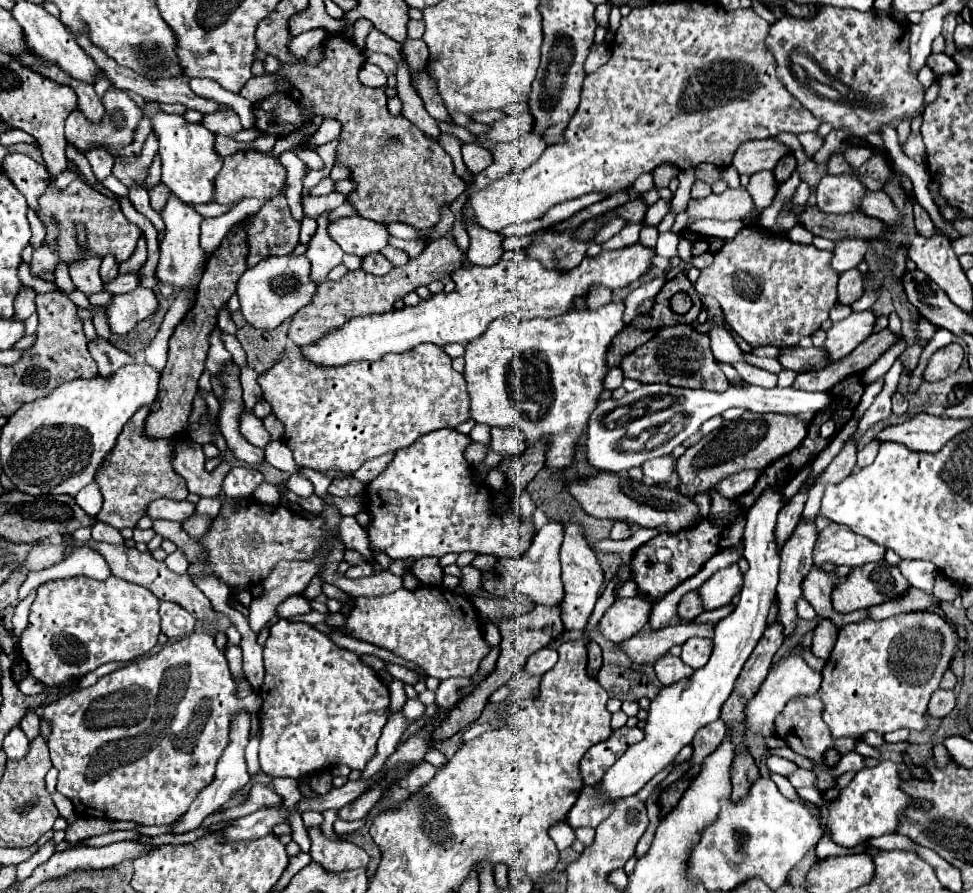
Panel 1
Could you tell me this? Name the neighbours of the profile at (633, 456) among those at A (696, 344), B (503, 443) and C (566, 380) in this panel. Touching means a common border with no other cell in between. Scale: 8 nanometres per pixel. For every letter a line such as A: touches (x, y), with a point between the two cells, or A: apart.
A: touches (686, 387)
B: apart
C: touches (587, 423)

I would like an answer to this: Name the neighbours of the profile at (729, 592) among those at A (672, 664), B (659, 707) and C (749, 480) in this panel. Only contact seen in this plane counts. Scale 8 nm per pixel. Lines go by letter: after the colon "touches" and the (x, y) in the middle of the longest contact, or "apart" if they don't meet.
A: apart
B: touches (741, 584)
C: apart

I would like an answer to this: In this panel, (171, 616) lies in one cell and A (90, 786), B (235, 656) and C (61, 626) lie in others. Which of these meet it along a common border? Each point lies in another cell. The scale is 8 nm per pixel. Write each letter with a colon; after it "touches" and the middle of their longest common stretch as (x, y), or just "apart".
A: touches (182, 637)
B: apart
C: touches (160, 616)

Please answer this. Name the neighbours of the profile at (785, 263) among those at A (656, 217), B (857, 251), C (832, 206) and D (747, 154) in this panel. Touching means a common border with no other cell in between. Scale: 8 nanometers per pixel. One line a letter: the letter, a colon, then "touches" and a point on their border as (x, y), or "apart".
A: apart
B: touches (829, 262)
C: apart
D: apart

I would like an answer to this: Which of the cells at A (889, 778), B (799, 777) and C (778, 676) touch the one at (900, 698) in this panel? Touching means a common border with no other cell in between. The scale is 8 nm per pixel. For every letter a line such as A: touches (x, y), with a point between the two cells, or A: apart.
A: apart
B: apart
C: touches (821, 682)

